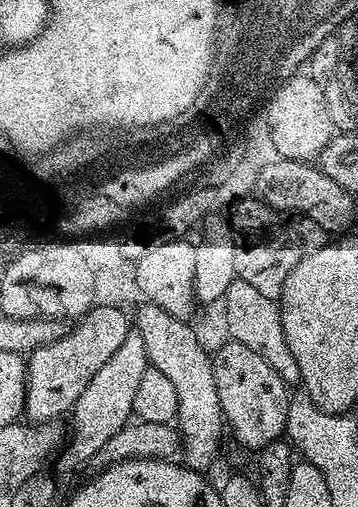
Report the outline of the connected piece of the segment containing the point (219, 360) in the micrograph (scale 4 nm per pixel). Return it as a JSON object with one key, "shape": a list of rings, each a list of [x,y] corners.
{"shape":[[[226,341],[220,345],[211,355],[213,365],[213,381],[217,381],[217,397],[221,401],[221,409],[226,426],[235,434],[235,439],[243,447],[248,447],[252,453],[264,451],[269,445],[280,442],[287,434],[287,414],[289,413],[288,384],[273,373],[273,369],[263,360],[260,355],[253,353],[249,345],[241,345],[234,341]]]}

